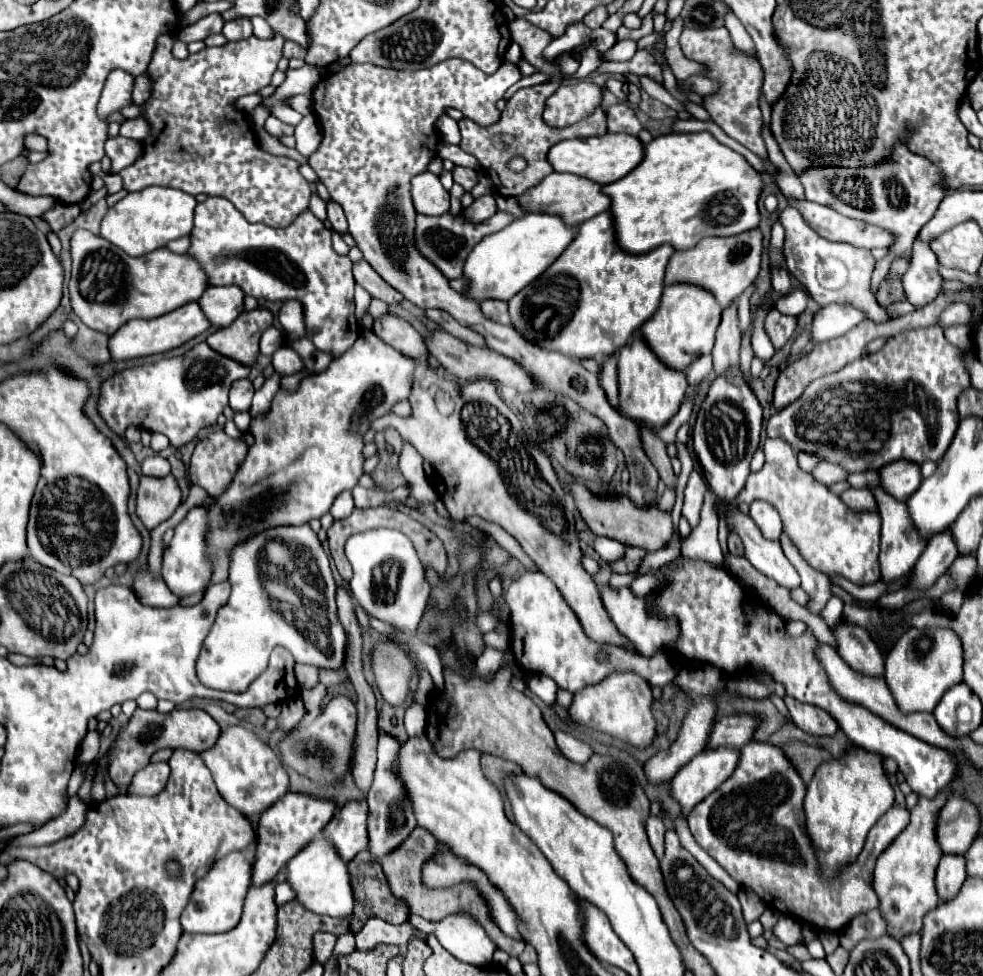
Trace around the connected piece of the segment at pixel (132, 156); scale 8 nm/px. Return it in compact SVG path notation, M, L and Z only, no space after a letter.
M115 136L115 138L107 138L105 142L105 156L111 160L113 172L119 172L131 166L141 156L141 152L143 152L141 142L131 140L131 138Z

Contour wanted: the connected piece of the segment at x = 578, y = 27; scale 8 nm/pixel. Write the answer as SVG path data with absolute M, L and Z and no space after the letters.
M583 21L571 24L565 34L554 39L545 49L544 58L553 60L558 54L565 51L581 51L590 46L590 35L592 30L589 29Z

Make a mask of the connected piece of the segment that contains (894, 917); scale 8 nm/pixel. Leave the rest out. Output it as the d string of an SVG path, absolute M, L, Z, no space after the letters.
M951 788L939 792L931 800L919 796L917 806L911 810L911 822L907 828L877 858L873 886L879 896L879 910L887 920L887 932L897 940L905 934L919 932L923 926L923 916L939 904L935 892L935 870L943 852L937 842L937 818L949 796Z

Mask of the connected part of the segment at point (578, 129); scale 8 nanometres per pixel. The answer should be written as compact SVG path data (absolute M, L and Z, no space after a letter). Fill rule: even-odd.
M551 80L551 82L539 84L539 86L517 90L509 98L509 102L501 114L501 120L489 128L481 128L465 118L459 122L459 130L461 130L461 138L463 138L461 148L479 160L479 164L485 168L487 176L493 178L497 194L501 194L501 196L521 196L529 188L537 186L547 174L551 174L553 168L547 160L547 152L553 144L567 140L567 138L589 138L589 136L599 136L599 134L607 132L607 116L605 116L603 108L595 108L595 112L587 120L581 120L567 128L551 128L549 124L545 124L543 108L545 108L545 100L551 96L553 86L559 86L559 80ZM513 156L523 156L527 160L527 166L523 172L509 170L507 162Z

